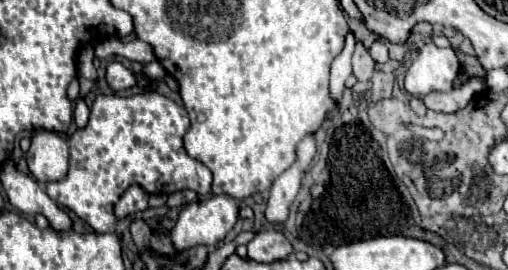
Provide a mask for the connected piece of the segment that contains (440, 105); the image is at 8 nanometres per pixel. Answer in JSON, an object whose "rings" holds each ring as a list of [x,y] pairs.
{"rings":[[[470,78],[464,86],[454,88],[450,92],[430,92],[424,96],[424,104],[428,110],[434,112],[444,112],[444,114],[452,114],[460,108],[464,108],[474,94],[486,90],[486,82],[480,78]]]}

